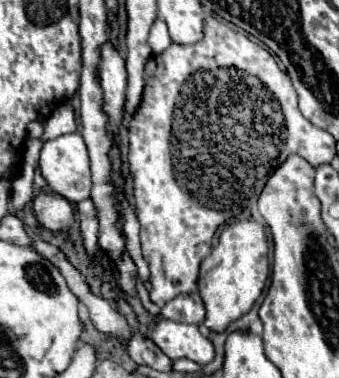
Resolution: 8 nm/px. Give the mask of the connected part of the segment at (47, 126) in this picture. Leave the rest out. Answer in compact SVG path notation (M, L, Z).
M62 105L60 109L56 109L50 119L44 123L44 135L40 139L50 139L54 137L54 133L58 135L66 135L66 133L74 133L76 131L76 123L74 123L74 113L70 105Z

